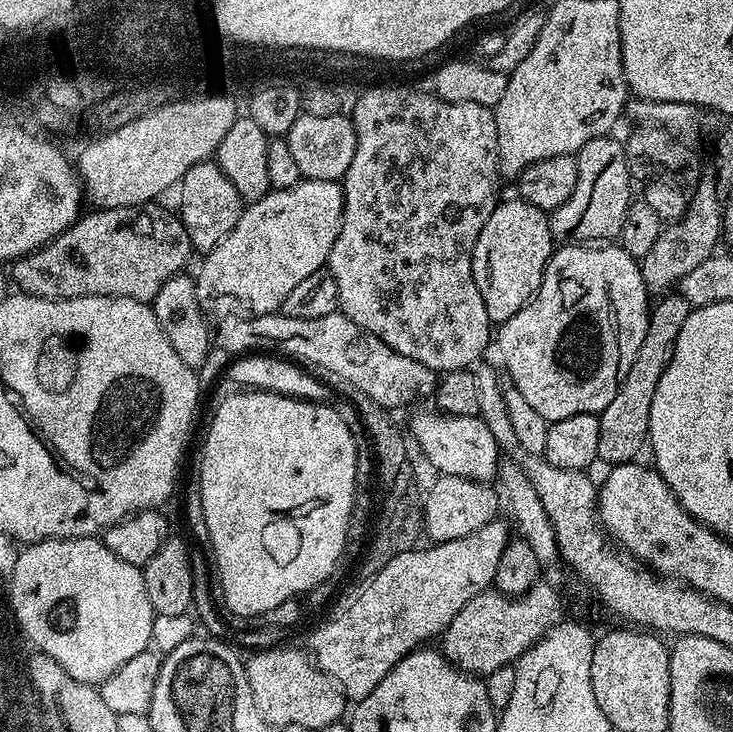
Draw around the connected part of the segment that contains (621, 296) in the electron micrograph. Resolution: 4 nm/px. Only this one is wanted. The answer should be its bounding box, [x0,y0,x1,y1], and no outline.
[494,242,650,422]

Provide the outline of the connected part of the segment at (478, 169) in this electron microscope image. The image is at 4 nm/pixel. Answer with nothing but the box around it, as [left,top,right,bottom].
[326,88,502,374]

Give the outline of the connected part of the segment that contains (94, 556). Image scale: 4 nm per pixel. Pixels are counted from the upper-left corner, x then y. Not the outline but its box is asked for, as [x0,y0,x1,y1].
[6,536,154,685]

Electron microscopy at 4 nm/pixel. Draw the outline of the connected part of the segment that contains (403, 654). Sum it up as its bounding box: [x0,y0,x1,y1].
[310,518,510,702]

